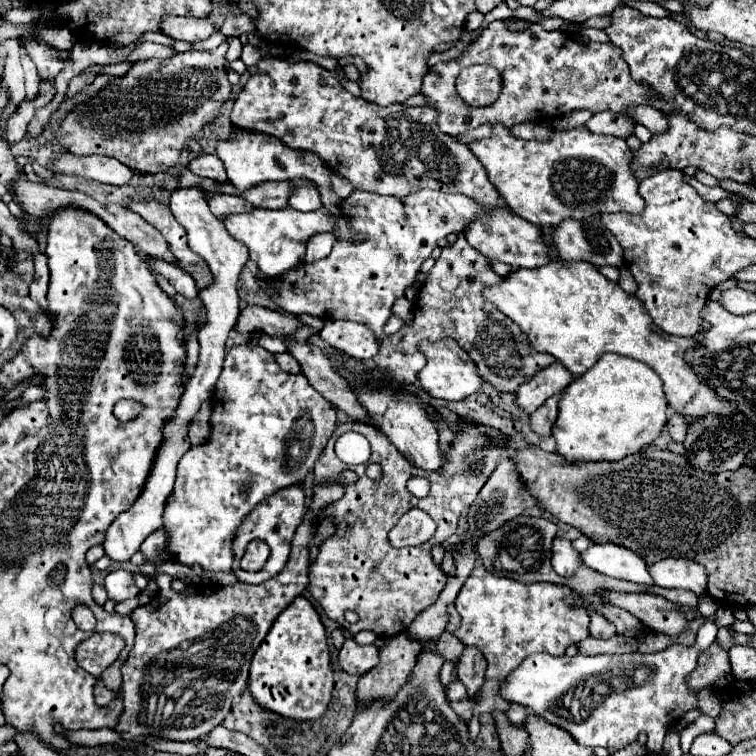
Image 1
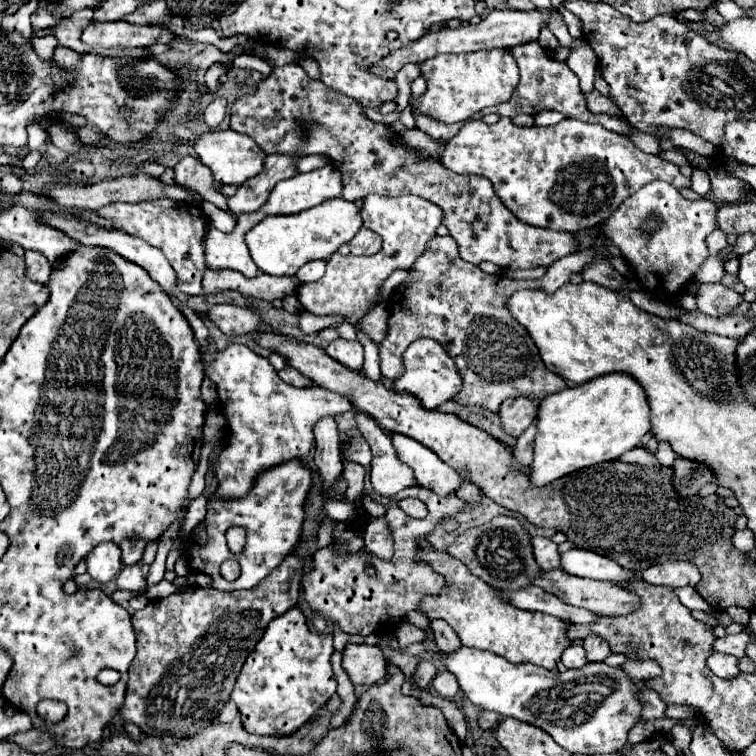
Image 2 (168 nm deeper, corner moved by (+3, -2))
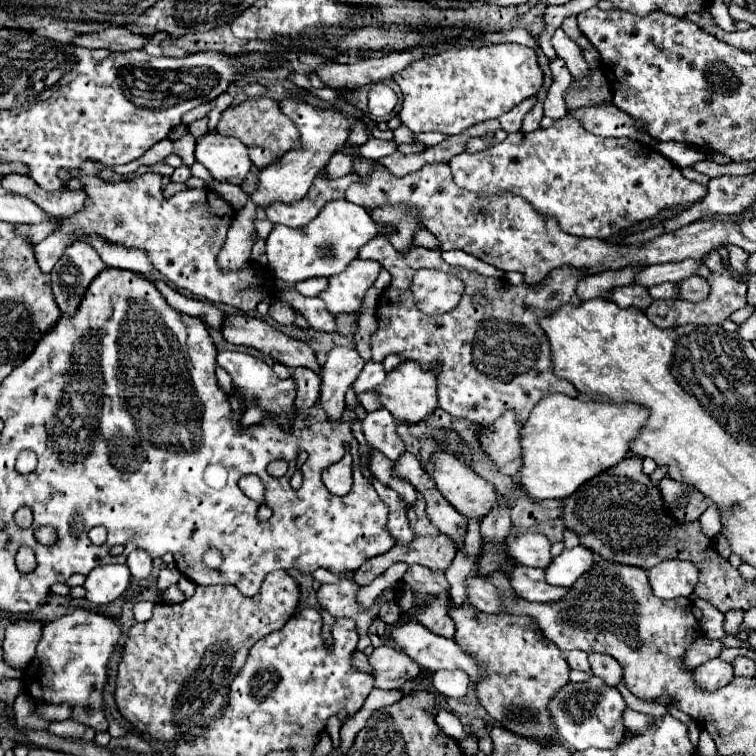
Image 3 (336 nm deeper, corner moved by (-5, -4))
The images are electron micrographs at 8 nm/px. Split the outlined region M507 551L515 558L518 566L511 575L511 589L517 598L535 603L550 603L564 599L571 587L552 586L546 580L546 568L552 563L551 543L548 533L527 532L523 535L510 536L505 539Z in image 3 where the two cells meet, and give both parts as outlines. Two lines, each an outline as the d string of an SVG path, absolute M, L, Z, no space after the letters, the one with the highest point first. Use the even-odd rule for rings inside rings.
M527 532L523 535L510 536L505 539L505 544L518 565L546 569L552 563L548 533Z
M518 565L511 575L511 589L517 598L535 603L550 603L564 599L571 587L552 586L546 580L546 569Z

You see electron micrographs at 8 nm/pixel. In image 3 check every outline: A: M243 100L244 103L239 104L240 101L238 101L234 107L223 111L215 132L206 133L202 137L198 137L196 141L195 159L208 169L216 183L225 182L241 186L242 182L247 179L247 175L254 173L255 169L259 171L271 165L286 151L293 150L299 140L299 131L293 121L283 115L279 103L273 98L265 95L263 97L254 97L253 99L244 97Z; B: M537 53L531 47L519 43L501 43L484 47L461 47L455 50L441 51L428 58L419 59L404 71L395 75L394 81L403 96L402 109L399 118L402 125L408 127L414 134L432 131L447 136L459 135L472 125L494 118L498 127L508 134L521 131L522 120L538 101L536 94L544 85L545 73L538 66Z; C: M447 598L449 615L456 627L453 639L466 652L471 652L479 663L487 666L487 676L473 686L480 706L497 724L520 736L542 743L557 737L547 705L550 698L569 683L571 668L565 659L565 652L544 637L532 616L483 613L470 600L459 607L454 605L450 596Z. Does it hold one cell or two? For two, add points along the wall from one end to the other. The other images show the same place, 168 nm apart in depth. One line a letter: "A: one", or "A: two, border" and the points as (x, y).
A: two, border (215, 132), (235, 136), (247, 148), (249, 158), (255, 168)
B: two, border (535, 95), (518, 102), (510, 110), (499, 116)
C: one

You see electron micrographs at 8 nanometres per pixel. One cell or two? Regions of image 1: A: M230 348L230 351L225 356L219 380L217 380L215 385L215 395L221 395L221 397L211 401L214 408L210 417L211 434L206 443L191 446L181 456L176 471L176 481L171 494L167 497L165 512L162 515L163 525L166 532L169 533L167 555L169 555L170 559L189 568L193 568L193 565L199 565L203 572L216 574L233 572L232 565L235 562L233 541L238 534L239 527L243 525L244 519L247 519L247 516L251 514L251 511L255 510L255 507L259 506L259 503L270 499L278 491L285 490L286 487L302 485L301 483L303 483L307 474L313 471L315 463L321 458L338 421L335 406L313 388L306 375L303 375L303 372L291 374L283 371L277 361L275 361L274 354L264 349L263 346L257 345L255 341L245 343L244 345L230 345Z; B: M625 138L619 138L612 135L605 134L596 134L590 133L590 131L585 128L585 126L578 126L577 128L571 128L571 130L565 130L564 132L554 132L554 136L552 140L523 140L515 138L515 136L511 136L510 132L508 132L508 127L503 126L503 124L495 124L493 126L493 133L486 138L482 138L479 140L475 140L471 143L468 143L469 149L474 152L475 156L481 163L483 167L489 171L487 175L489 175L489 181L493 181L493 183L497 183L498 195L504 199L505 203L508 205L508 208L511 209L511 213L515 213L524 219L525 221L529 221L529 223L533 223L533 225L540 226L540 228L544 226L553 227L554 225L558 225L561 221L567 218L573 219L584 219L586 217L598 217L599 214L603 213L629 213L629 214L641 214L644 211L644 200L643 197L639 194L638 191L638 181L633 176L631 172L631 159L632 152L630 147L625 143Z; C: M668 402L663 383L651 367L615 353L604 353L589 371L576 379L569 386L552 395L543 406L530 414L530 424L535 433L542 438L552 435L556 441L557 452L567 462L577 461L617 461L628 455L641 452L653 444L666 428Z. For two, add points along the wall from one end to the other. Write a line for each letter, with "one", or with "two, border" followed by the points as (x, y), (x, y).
A: one
B: one
C: two, border (564, 389), (564, 395), (558, 401), (557, 415), (551, 429), (552, 434)

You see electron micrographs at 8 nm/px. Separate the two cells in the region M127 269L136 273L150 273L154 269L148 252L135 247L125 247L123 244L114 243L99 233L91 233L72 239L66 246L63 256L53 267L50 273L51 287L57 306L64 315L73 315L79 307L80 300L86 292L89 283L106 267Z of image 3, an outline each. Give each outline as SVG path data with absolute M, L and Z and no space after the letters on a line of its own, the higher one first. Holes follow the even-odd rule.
M99 233L82 234L77 238L95 248L100 259L108 267L127 269L136 273L150 273L154 269L148 252L142 249L114 243Z
M78 238L72 239L50 273L52 292L60 312L73 315L89 283L106 267L95 248Z

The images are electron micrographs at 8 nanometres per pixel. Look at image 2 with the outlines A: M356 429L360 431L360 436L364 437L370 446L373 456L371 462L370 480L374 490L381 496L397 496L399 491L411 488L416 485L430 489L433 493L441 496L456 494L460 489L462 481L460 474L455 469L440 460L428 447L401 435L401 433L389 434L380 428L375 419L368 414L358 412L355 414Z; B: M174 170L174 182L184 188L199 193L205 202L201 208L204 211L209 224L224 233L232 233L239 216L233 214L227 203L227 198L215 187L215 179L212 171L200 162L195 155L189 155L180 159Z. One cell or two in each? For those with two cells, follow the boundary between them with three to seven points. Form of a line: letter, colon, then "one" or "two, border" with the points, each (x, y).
A: two, border (390, 434), (391, 445), (395, 449), (397, 456), (412, 469), (417, 484)
B: two, border (205, 202), (212, 202), (219, 208), (221, 207), (235, 221)

